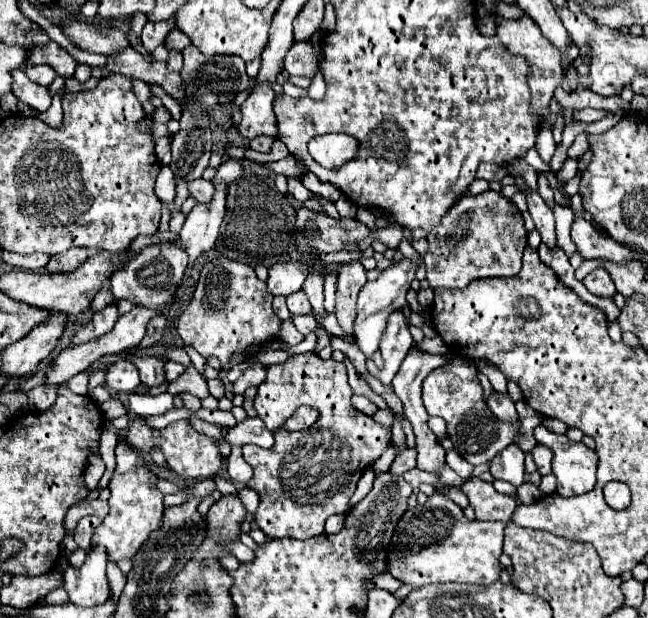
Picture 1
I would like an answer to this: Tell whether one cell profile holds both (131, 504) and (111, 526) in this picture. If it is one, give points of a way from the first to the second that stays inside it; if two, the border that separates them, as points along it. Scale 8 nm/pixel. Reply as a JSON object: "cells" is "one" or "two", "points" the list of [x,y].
{"cells":"one","points":[[123,519]]}

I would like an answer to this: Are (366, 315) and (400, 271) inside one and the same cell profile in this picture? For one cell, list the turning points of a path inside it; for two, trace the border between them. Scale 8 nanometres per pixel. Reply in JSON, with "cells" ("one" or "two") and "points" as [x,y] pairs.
{"cells":"one","points":[[384,287]]}

